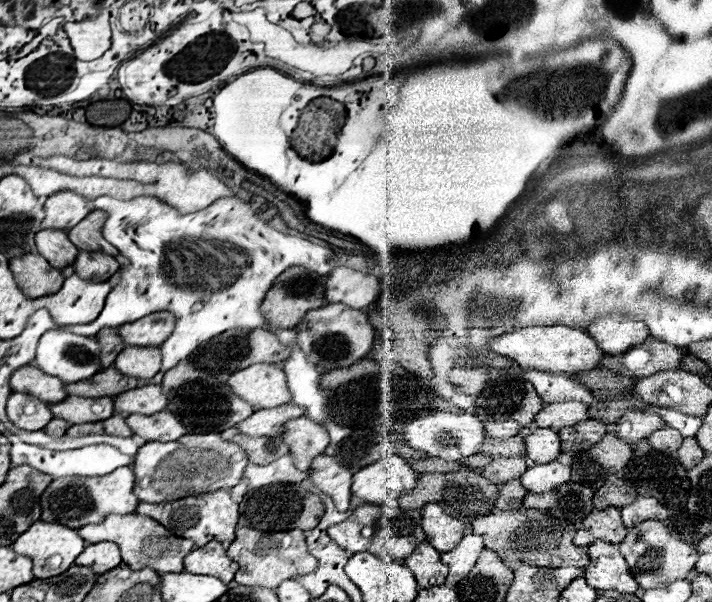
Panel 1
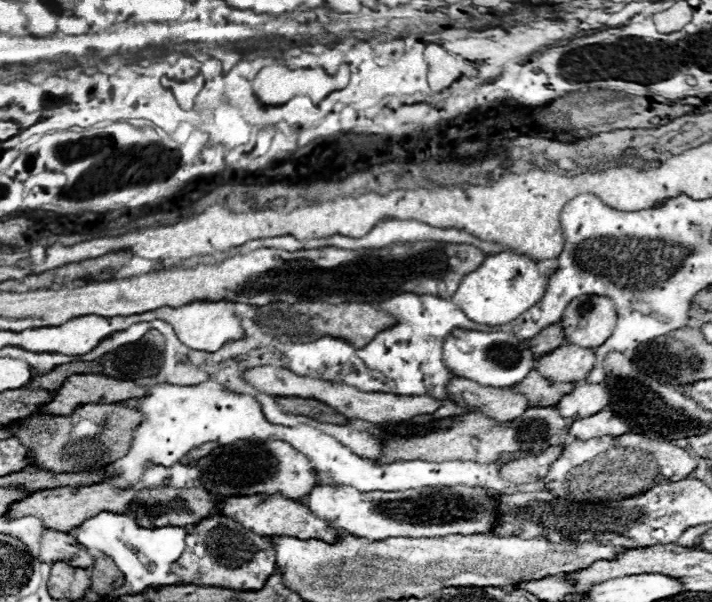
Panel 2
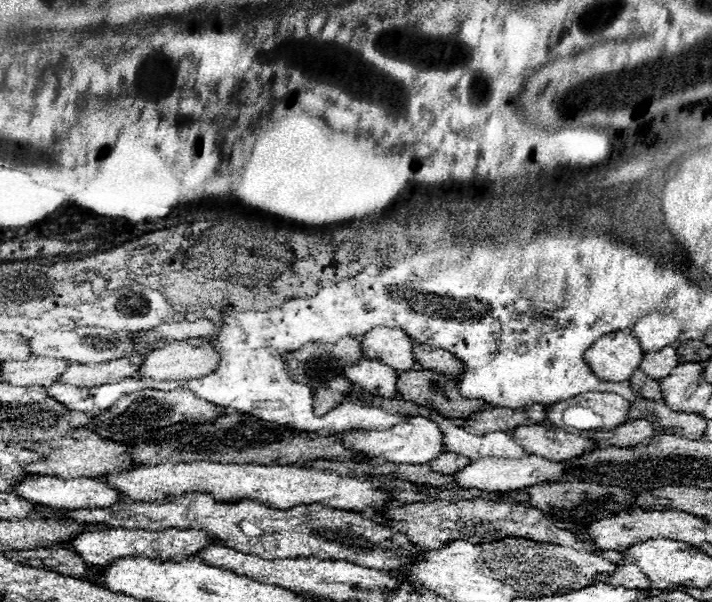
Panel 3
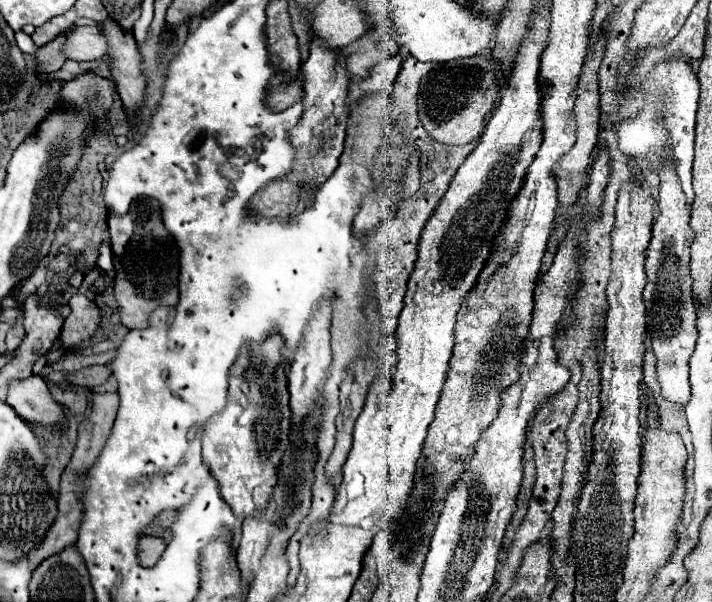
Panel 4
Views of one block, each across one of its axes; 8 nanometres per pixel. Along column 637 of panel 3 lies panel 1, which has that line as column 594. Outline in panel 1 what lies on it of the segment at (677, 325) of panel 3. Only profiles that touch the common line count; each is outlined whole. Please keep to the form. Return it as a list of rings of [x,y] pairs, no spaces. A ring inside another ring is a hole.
[[[604,316],[586,328],[592,338],[604,346],[606,354],[624,354],[632,346],[640,346],[650,338],[650,330],[644,322],[636,322],[624,316]]]

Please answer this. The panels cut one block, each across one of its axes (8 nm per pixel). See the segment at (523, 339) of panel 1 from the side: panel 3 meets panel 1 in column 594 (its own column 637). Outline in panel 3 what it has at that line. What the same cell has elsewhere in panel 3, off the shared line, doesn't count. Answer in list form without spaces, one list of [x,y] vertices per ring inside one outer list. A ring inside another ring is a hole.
[[[618,330],[598,338],[598,342],[586,350],[586,364],[594,370],[596,378],[604,382],[624,382],[638,370],[642,354],[638,340],[628,330]]]

